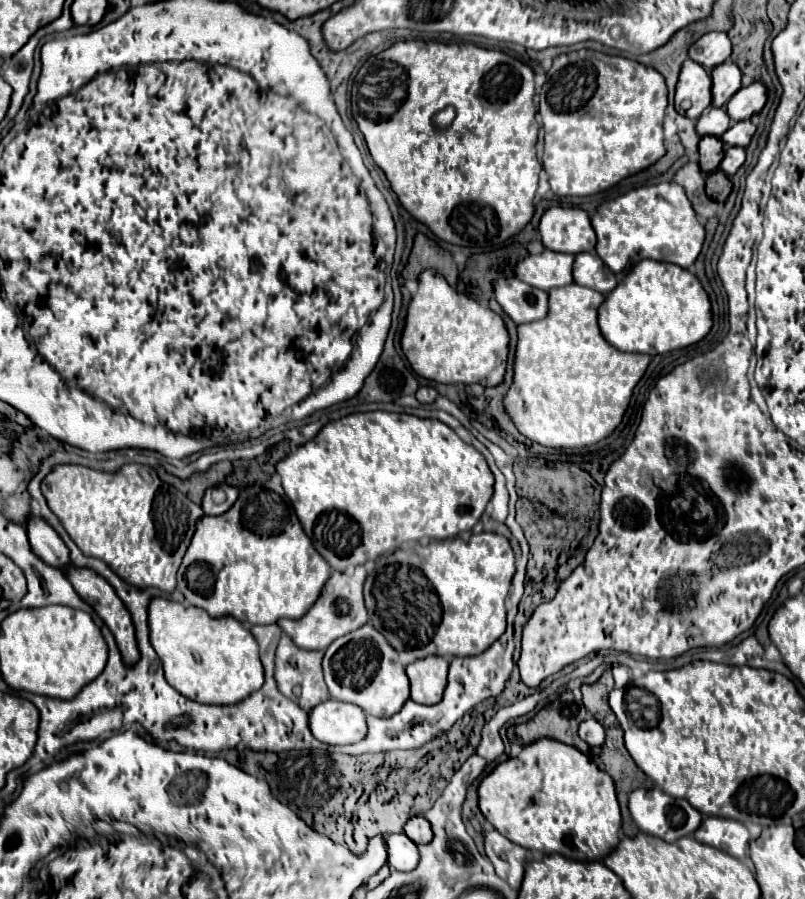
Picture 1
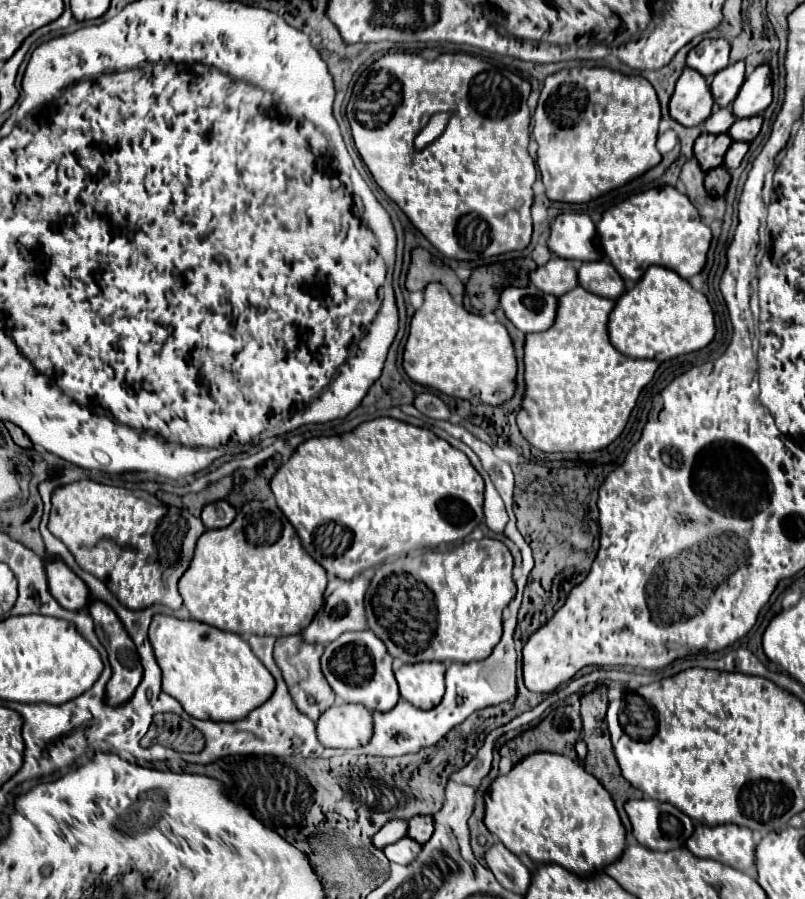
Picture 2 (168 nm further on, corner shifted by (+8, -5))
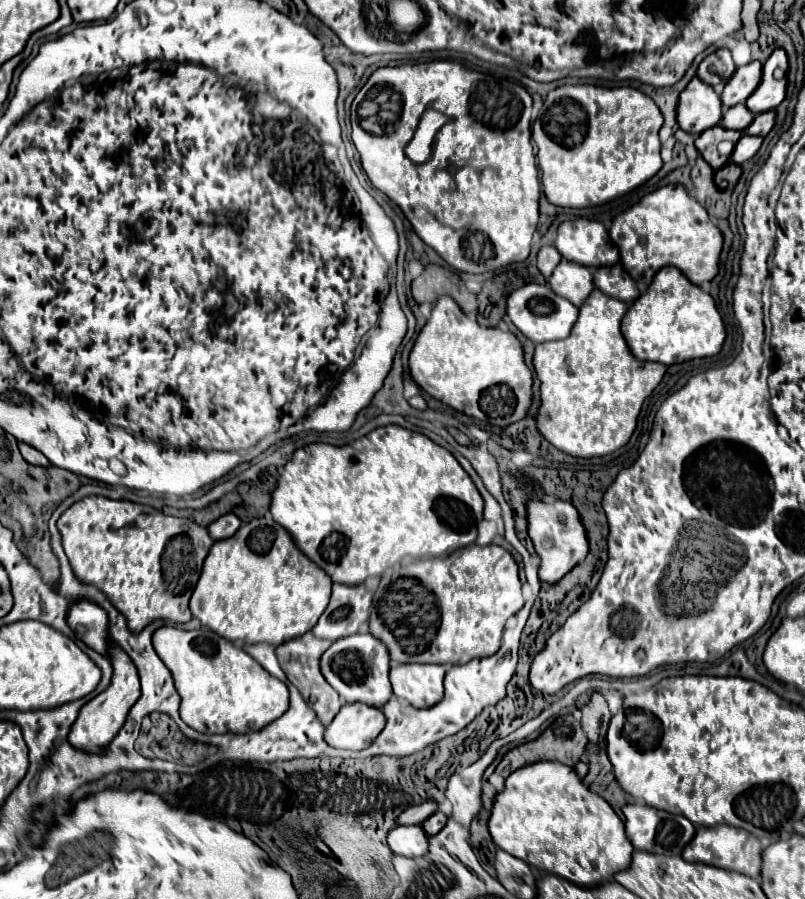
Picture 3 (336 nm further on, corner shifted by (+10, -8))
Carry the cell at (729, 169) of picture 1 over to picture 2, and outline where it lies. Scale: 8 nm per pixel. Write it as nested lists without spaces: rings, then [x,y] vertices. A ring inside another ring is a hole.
[[[734,141],[734,143],[730,145],[730,149],[726,151],[726,155],[724,155],[724,167],[728,167],[728,169],[736,169],[736,167],[740,165],[742,157],[746,155],[746,151],[748,151],[748,143]]]

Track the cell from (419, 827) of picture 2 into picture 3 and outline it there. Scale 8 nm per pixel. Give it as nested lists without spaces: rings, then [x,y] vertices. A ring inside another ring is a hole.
[[[436,810],[432,816],[428,816],[420,826],[424,828],[424,832],[428,834],[428,836],[432,836],[432,834],[438,834],[442,828],[444,828],[444,822],[446,822],[446,816],[440,812],[440,810]]]

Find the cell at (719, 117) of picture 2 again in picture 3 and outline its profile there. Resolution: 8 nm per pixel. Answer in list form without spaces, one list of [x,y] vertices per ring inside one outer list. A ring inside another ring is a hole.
[[[736,104],[722,114],[720,126],[728,128],[728,130],[744,130],[744,126],[748,126],[748,122],[752,118],[754,118],[754,114],[750,110],[746,110],[744,104]]]

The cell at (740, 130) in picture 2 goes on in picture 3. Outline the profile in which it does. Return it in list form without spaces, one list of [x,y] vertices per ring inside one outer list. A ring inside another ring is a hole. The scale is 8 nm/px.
[[[762,112],[762,114],[754,116],[754,120],[750,122],[750,126],[746,126],[746,128],[742,130],[742,134],[766,136],[772,126],[774,126],[774,112]]]

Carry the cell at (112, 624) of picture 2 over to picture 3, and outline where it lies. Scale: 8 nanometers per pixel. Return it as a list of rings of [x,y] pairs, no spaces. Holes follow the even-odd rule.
[[[110,642],[108,656],[110,656],[110,662],[114,668],[112,682],[106,688],[106,692],[98,694],[88,704],[84,704],[84,708],[80,710],[80,716],[74,722],[72,732],[70,732],[70,744],[76,748],[82,748],[82,750],[88,750],[88,752],[100,752],[118,734],[120,726],[126,720],[128,710],[140,698],[140,678],[138,678],[138,670],[136,670],[132,658],[116,642]]]

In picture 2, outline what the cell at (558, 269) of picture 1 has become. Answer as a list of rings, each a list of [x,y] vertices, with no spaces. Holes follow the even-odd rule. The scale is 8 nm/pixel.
[[[552,257],[546,265],[530,273],[530,281],[550,295],[562,297],[578,285],[578,267],[574,261]]]

